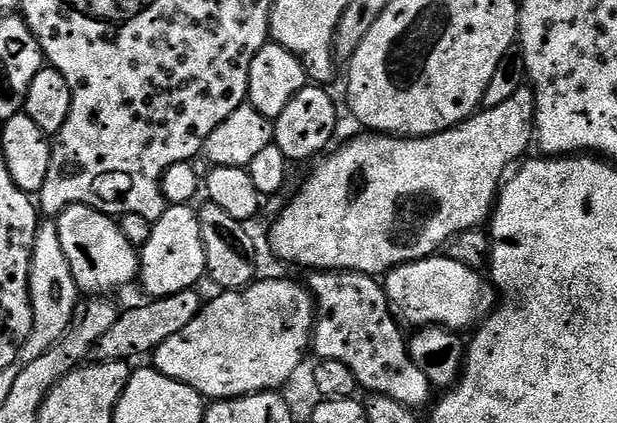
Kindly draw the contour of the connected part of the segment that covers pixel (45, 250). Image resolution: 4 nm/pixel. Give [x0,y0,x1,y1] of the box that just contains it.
[18,225,78,363]

